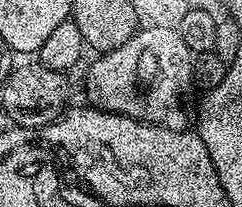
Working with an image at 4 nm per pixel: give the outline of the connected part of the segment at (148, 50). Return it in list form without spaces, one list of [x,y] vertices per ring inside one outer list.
[[[171,24],[137,28],[136,34],[122,47],[111,49],[108,53],[100,53],[97,61],[88,69],[88,78],[84,81],[84,89],[88,92],[89,106],[105,109],[107,113],[126,115],[135,121],[145,121],[148,125],[166,127],[170,131],[185,131],[194,121],[194,101],[192,105],[192,59],[194,54],[186,43],[182,43],[179,28]]]

